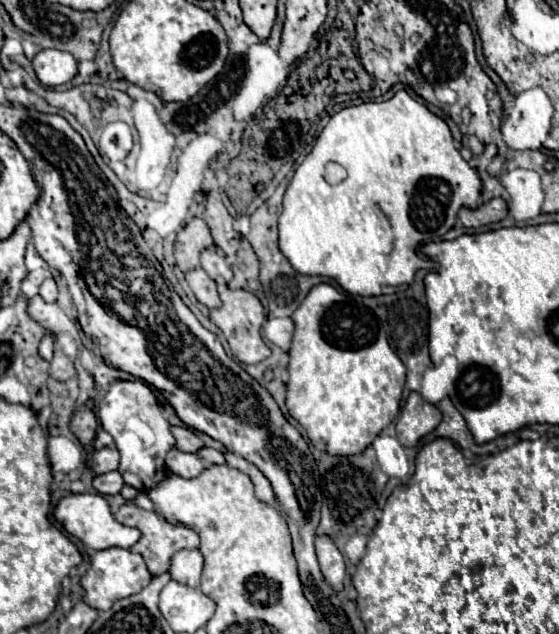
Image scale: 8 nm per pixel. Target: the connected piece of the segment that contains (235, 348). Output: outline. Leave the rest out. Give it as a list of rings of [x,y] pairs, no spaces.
[[[225,289],[225,291],[221,291],[221,301],[223,301],[223,307],[221,309],[211,309],[209,319],[223,331],[223,335],[229,341],[229,347],[231,347],[233,355],[241,363],[247,363],[247,365],[259,363],[265,357],[269,357],[271,349],[265,345],[265,341],[261,339],[261,333],[259,333],[261,323],[265,319],[265,311],[263,311],[261,301],[253,293],[243,291],[243,289]]]

